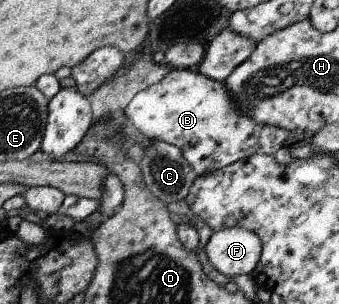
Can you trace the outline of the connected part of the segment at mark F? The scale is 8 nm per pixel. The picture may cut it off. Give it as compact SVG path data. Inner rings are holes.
M246 228L213 232L203 248L208 263L222 275L249 275L261 253L260 239Z

